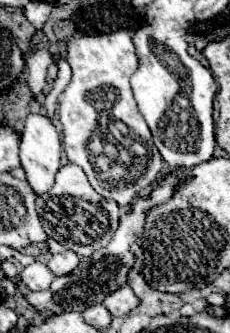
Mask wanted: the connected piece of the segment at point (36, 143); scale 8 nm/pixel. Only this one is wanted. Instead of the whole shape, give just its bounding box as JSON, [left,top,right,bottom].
[20,113,60,195]

